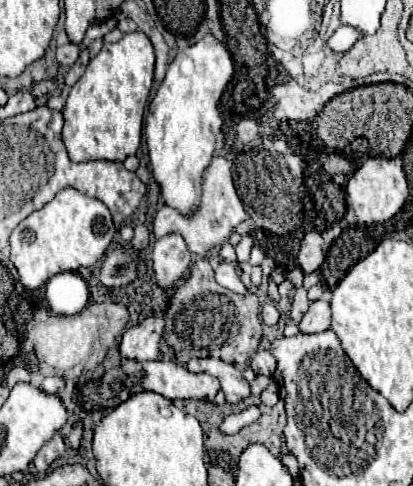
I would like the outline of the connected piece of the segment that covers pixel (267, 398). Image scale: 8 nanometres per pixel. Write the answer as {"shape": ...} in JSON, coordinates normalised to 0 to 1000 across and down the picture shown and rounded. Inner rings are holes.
{"shape":[[[663,784],[661,790],[642,800],[630,813],[632,827],[646,835],[663,835],[673,827],[676,819],[676,798]]]}

